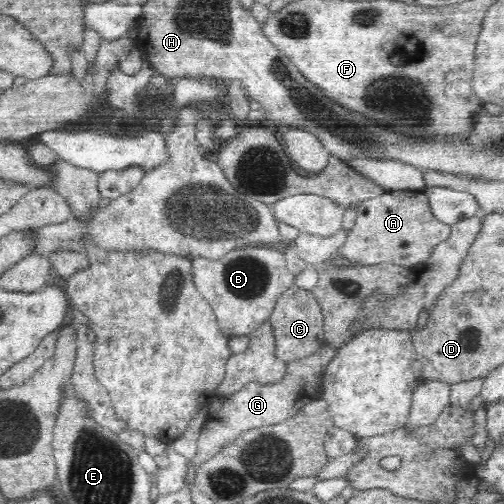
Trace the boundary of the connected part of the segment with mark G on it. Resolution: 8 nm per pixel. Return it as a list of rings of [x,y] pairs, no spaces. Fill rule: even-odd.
[[[326,343],[314,354],[287,362],[287,371],[277,383],[261,385],[258,382],[251,382],[246,384],[242,390],[224,398],[218,414],[213,418],[210,416],[206,418],[203,429],[198,436],[196,454],[187,461],[189,469],[198,470],[200,464],[204,464],[212,456],[216,456],[224,446],[232,444],[234,438],[238,438],[242,432],[262,426],[280,424],[300,412],[300,408],[310,404],[310,400],[320,399],[322,392],[318,386],[322,384],[322,376],[328,363],[338,354],[338,351],[339,349],[334,345]]]

